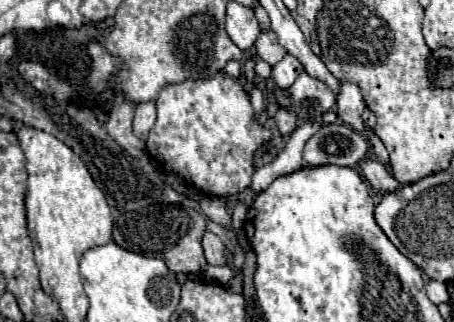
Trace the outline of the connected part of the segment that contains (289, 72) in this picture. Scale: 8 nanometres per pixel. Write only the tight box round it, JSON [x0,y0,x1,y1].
[270,54,302,88]

